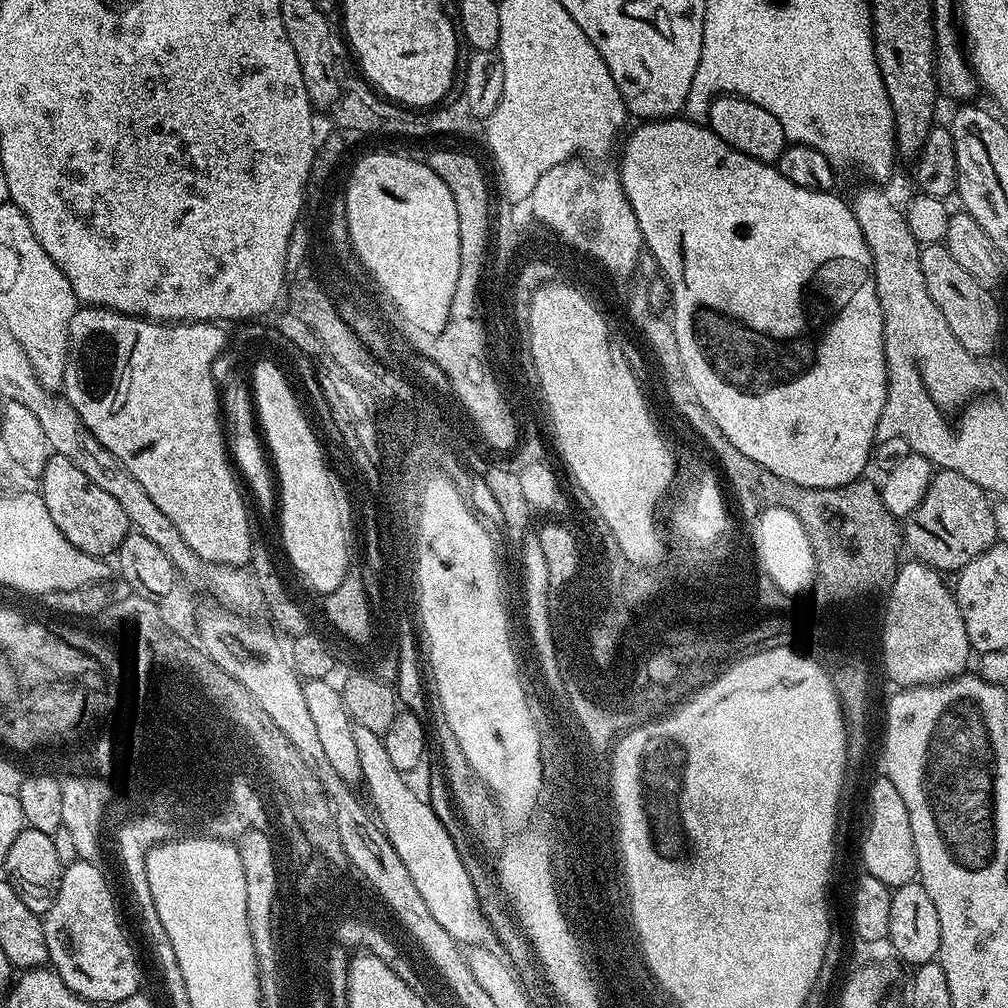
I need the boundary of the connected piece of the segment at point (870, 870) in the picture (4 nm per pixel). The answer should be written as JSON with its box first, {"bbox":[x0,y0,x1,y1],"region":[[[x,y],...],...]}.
{"bbox":[860,778,918,890],"region":[[[879,778],[866,792],[868,802],[868,829],[864,832],[864,845],[860,856],[864,859],[863,871],[869,876],[878,878],[878,882],[893,890],[903,884],[911,884],[918,876],[918,858],[914,850],[914,830],[910,830],[910,814],[906,814],[906,802],[894,782]]]}

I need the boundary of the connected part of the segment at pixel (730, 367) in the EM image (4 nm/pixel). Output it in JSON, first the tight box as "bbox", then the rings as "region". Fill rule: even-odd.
{"bbox":[618,118,888,488],"region":[[[669,118],[666,120],[650,120],[637,123],[637,128],[628,136],[628,141],[624,144],[624,153],[620,156],[618,171],[620,181],[624,187],[626,198],[634,210],[634,218],[638,218],[638,226],[644,235],[644,241],[648,244],[648,251],[654,258],[658,258],[663,279],[674,285],[674,332],[680,339],[680,353],[682,353],[682,363],[688,364],[688,376],[690,384],[695,386],[698,393],[698,402],[702,404],[706,412],[717,424],[718,430],[729,440],[733,449],[741,452],[746,459],[752,460],[753,465],[760,465],[776,475],[782,474],[791,484],[797,484],[805,488],[808,484],[828,484],[831,488],[837,488],[843,484],[848,484],[851,480],[859,480],[865,475],[864,467],[869,466],[870,457],[874,451],[874,441],[876,440],[876,427],[882,418],[882,406],[886,402],[888,393],[888,371],[886,370],[886,358],[884,357],[884,327],[882,326],[882,306],[878,306],[878,294],[876,293],[876,283],[872,273],[872,259],[870,250],[862,238],[862,230],[858,230],[858,218],[854,218],[851,203],[847,199],[836,196],[832,192],[815,192],[814,190],[802,190],[802,186],[794,186],[794,182],[786,182],[782,174],[775,166],[764,164],[761,160],[750,158],[738,150],[734,150],[718,134],[714,134],[712,129],[703,123],[687,118]]]}

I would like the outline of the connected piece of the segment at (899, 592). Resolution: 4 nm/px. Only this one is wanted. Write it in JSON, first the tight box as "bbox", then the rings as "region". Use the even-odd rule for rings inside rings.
{"bbox":[878,560,972,688],"region":[[[917,560],[909,561],[901,563],[895,571],[893,584],[883,606],[886,634],[880,634],[878,645],[882,654],[881,669],[884,668],[887,678],[898,688],[928,687],[929,684],[959,676],[967,669],[965,666],[972,655],[969,635],[966,634],[965,623],[951,587],[944,584],[945,579],[935,569]]]}

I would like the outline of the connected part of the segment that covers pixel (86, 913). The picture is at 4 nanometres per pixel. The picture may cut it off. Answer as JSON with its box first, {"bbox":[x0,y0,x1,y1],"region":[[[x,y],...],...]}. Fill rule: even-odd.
{"bbox":[43,859,141,1006],"region":[[[77,859],[60,873],[60,885],[56,887],[56,897],[50,910],[43,913],[46,950],[51,967],[66,982],[68,989],[83,1000],[92,1000],[97,1006],[106,1006],[122,998],[130,998],[141,991],[140,964],[130,941],[124,937],[124,928],[116,917],[116,900],[112,888],[99,868],[99,863]]]}

